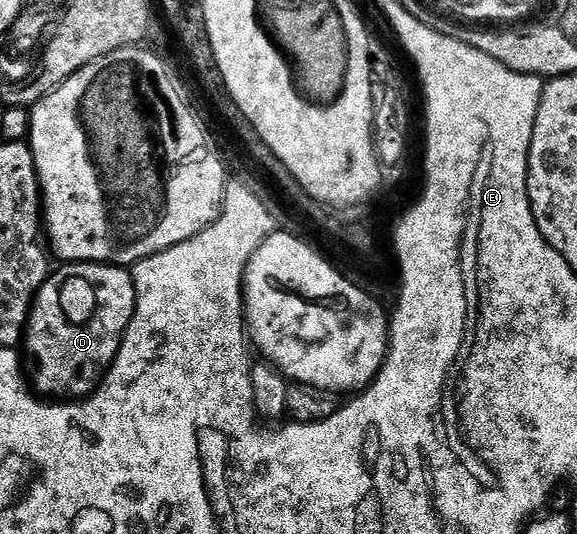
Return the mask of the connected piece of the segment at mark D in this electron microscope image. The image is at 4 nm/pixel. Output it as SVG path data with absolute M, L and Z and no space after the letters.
M77 262L67 263L62 269L51 271L50 277L43 282L38 289L37 296L30 309L29 319L24 329L24 345L26 344L26 358L24 354L24 368L28 373L29 383L35 393L46 398L85 398L98 387L107 368L116 358L119 346L122 345L122 335L126 332L130 320L134 316L134 277L125 267L118 267L114 264L79 264Z

